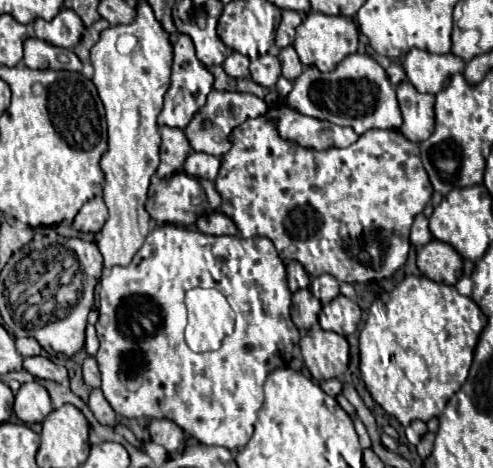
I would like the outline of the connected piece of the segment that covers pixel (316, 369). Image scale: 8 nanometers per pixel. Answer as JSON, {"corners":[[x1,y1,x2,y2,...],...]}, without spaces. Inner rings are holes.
{"corners":[[319,326,311,328,301,338,301,354,307,370,317,382,345,374,350,360,350,348,345,336,327,332]]}

